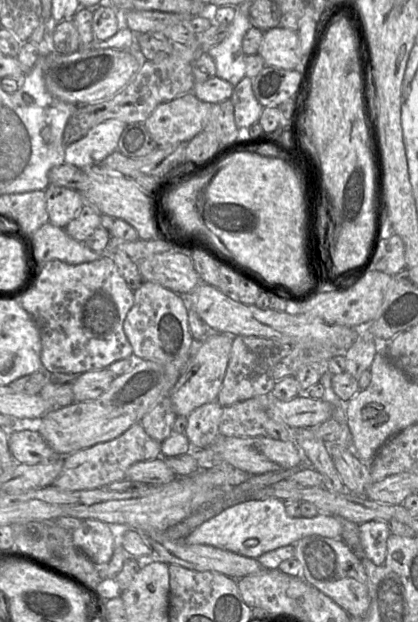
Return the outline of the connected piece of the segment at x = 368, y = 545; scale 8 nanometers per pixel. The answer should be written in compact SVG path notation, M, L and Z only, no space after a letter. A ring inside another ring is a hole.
M371 520L359 525L361 555L375 565L384 565L387 553L387 540L390 536L388 522Z

